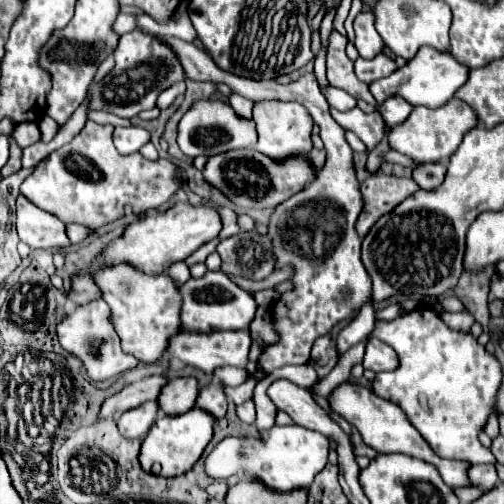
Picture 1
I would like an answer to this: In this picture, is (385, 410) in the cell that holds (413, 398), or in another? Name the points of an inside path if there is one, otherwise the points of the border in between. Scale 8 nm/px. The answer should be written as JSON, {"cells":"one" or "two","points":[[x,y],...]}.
{"cells":"two","points":[[372,389],[379,397],[395,402],[403,409],[413,427],[431,446],[431,449],[437,452],[439,457],[462,462]]}

